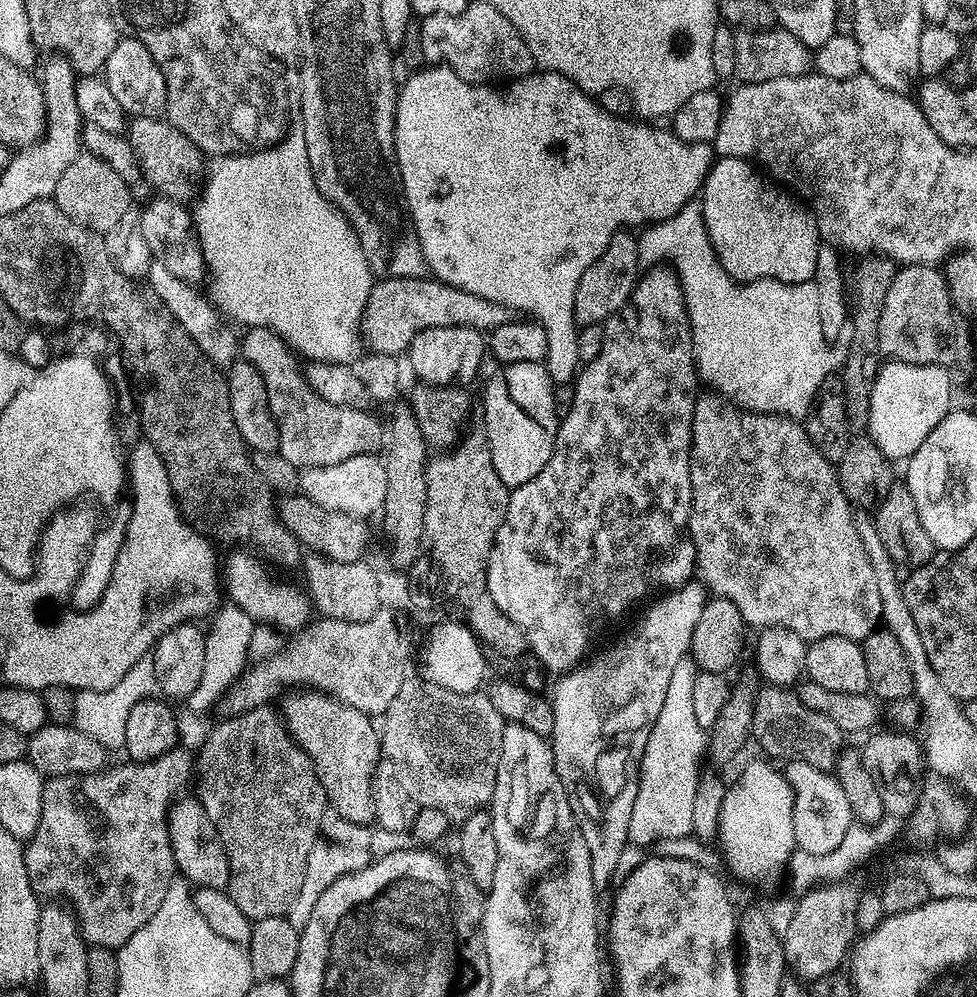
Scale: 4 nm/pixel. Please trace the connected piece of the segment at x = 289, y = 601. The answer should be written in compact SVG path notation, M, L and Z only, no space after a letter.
M248 550L229 552L232 553L229 554L228 561L223 561L222 564L222 584L226 589L227 599L233 605L242 609L255 622L261 625L273 625L280 630L285 630L284 628L300 630L309 623L314 609L303 587L295 588L292 584L272 584L272 576L267 572L269 569L259 555Z

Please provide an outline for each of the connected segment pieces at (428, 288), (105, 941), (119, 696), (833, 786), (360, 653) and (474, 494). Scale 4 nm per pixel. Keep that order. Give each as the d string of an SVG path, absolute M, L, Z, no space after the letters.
M393 276L373 283L372 293L360 319L360 335L371 351L399 357L407 353L412 339L427 328L462 326L491 334L498 326L511 324L513 320L513 309L505 304L490 302L478 294L470 294L470 290L443 284L435 278Z
M183 746L171 748L157 760L123 763L117 768L109 767L107 770L94 773L70 773L68 776L53 776L45 779L42 790L42 812L36 823L34 834L23 845L24 865L26 874L30 878L32 891L40 898L63 898L67 901L72 911L76 913L76 920L80 923L80 932L84 935L84 943L93 948L118 950L123 944L130 942L130 938L134 938L136 931L142 926L146 926L146 922L150 922L150 918L154 918L158 906L162 906L162 898L166 898L166 890L170 890L172 881L177 875L172 843L168 833L168 810L177 793L184 790L179 790L179 788L186 787L191 780L192 783L194 780L194 756L193 753L188 753Z
M151 655L143 656L123 676L120 683L116 683L108 691L77 691L75 698L75 710L73 726L94 738L107 750L123 749L125 742L126 721L130 716L130 710L139 701L153 699L159 695L157 675L154 673L154 662Z
M787 761L782 771L794 794L792 835L795 847L806 854L830 854L830 850L834 850L834 846L838 846L838 842L846 838L846 830L854 823L850 802L846 802L842 786L832 772L824 772L821 768L815 768L806 762Z
M387 610L376 612L374 618L366 618L366 622L316 618L293 636L296 637L285 643L279 655L253 663L225 691L222 705L228 716L271 705L285 690L304 689L327 692L335 700L354 706L354 710L380 718L409 675L412 644L400 629L395 614Z
M465 435L451 450L441 451L433 455L426 470L426 518L424 534L432 560L441 570L444 591L447 599L461 612L463 623L472 629L476 639L485 649L497 652L500 656L520 656L529 651L528 635L508 615L498 610L498 602L490 598L488 593L488 559L498 534L498 526L502 526L506 506L508 505L508 487L498 478L498 470L494 470L494 462L490 458L490 450L483 435Z

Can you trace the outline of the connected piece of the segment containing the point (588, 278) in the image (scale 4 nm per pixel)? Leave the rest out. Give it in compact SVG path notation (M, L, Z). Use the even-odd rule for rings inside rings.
M631 231L616 232L610 238L610 246L582 274L582 282L578 282L578 290L574 294L574 314L577 325L603 324L630 298L636 289L636 281L642 275L640 263L640 242Z

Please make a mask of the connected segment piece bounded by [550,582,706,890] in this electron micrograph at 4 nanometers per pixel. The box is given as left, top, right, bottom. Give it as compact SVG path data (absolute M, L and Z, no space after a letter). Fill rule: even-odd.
M689 582L661 595L656 602L636 632L618 641L613 648L598 653L593 660L585 659L571 672L563 673L557 679L560 681L556 689L550 692L554 710L550 751L556 763L556 778L564 787L564 795L572 807L574 823L580 828L580 839L586 842L588 874L594 878L597 890L604 890L611 882L624 856L624 847L629 847L630 814L634 814L634 798L638 798L640 760L644 757L650 730L654 730L654 722L658 722L674 666L689 655L694 628L698 626L698 618L702 618L706 603L706 588L703 583Z

